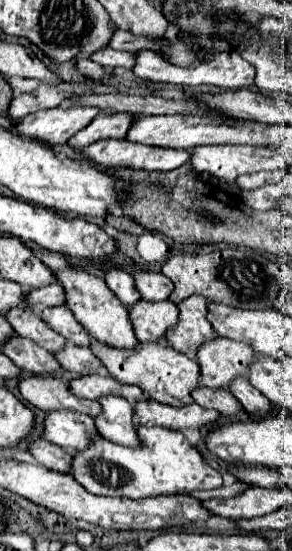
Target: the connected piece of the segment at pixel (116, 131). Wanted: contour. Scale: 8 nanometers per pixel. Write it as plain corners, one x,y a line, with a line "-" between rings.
98,114
84,130
76,132
68,146
80,150
92,142
104,140
104,138
124,138
126,130
130,128
134,116
132,114

